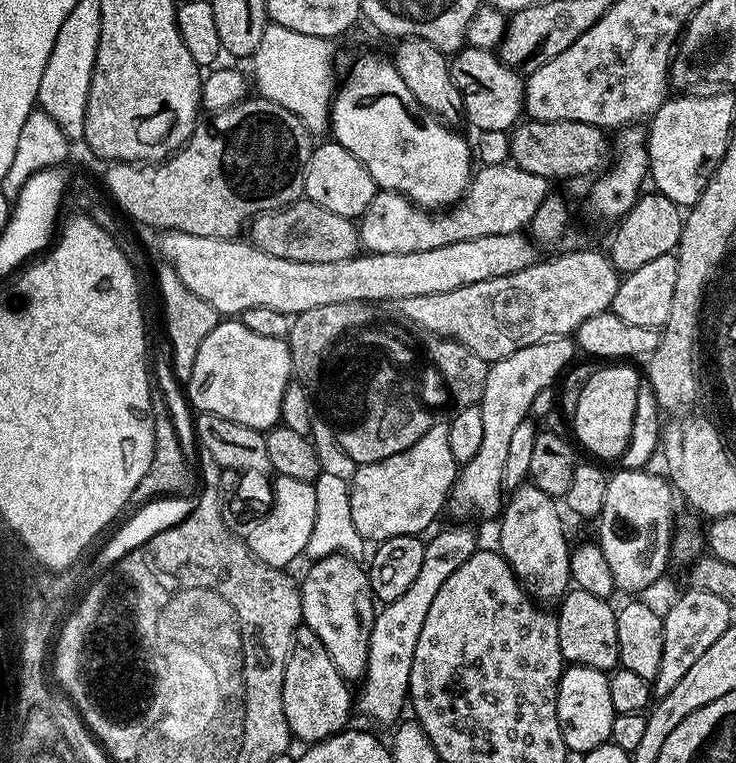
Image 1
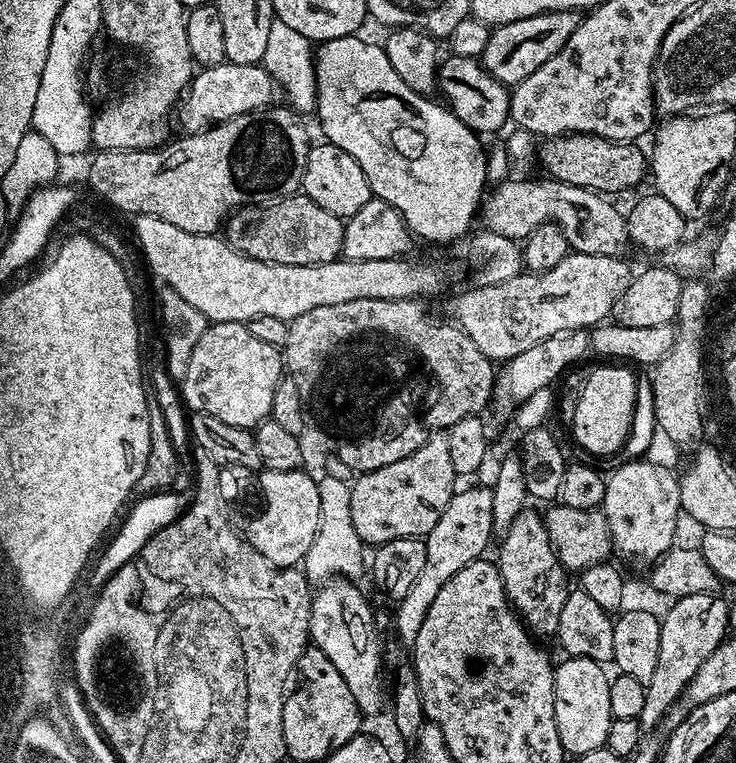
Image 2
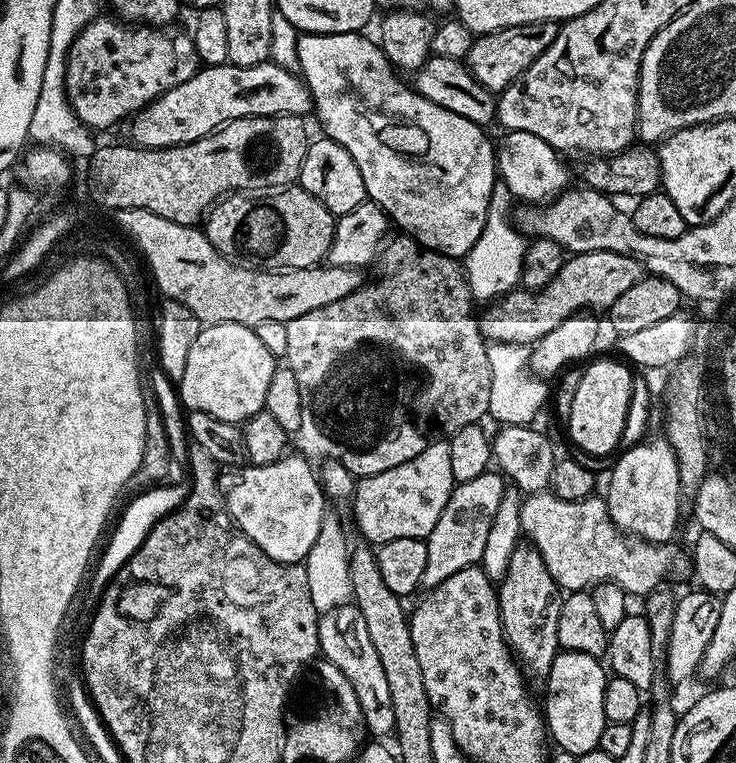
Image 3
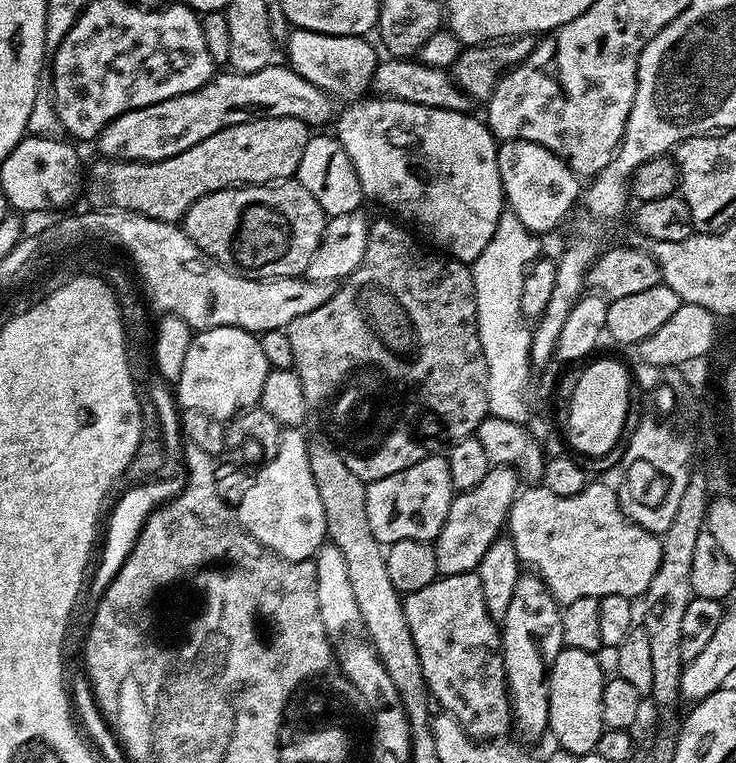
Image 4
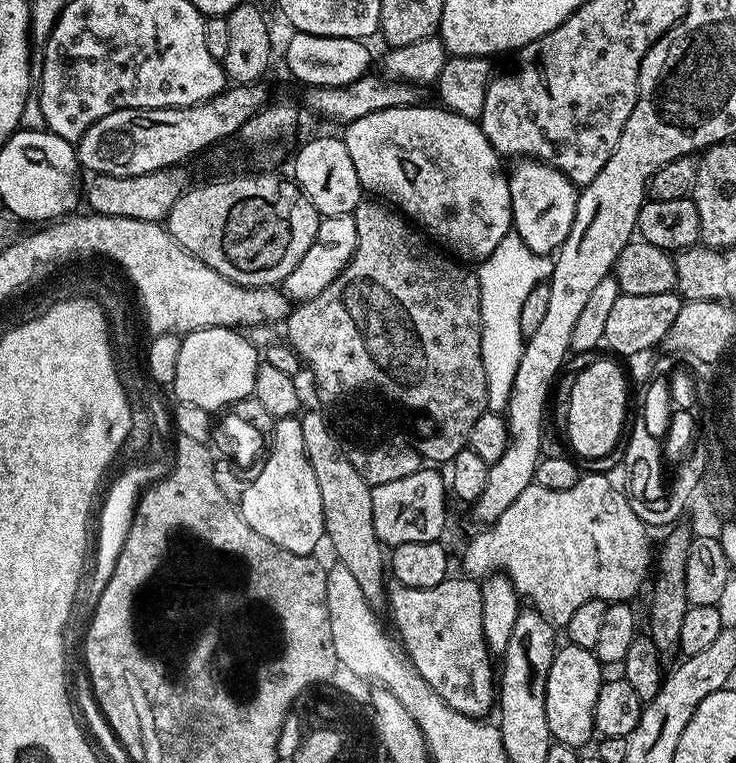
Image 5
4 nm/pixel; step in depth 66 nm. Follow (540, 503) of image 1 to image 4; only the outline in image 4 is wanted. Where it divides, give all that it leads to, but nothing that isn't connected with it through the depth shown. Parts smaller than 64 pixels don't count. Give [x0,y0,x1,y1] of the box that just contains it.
[500,574,566,740]

